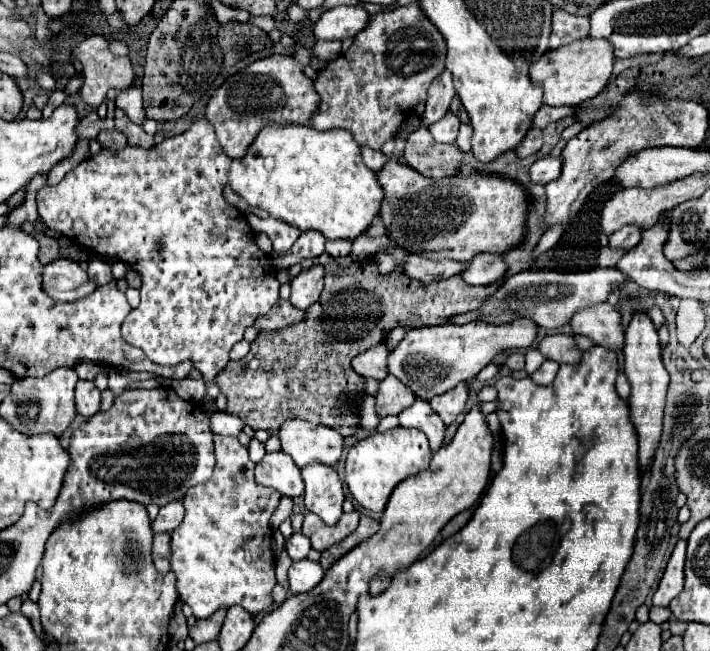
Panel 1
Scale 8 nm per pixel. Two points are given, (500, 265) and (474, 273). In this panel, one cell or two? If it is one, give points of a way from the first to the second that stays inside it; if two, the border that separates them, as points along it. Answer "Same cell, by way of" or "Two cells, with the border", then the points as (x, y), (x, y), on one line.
Same cell, by way of (487, 276)

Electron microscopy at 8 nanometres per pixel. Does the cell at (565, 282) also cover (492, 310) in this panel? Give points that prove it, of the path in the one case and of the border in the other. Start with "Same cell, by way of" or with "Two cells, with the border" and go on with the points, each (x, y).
Same cell, by way of (530, 277)

